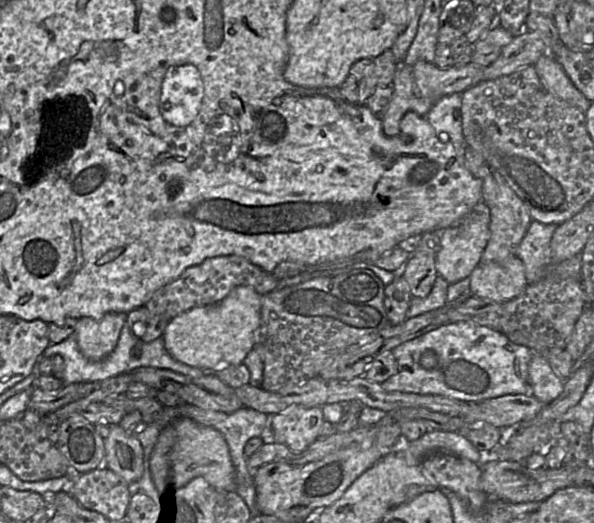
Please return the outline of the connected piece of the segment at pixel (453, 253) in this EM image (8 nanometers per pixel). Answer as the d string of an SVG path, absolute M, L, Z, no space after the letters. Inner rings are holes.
M481 202L466 217L458 221L459 224L440 232L440 248L435 256L435 266L438 275L449 284L457 283L469 277L480 263L483 252L490 237L490 211L488 206Z

